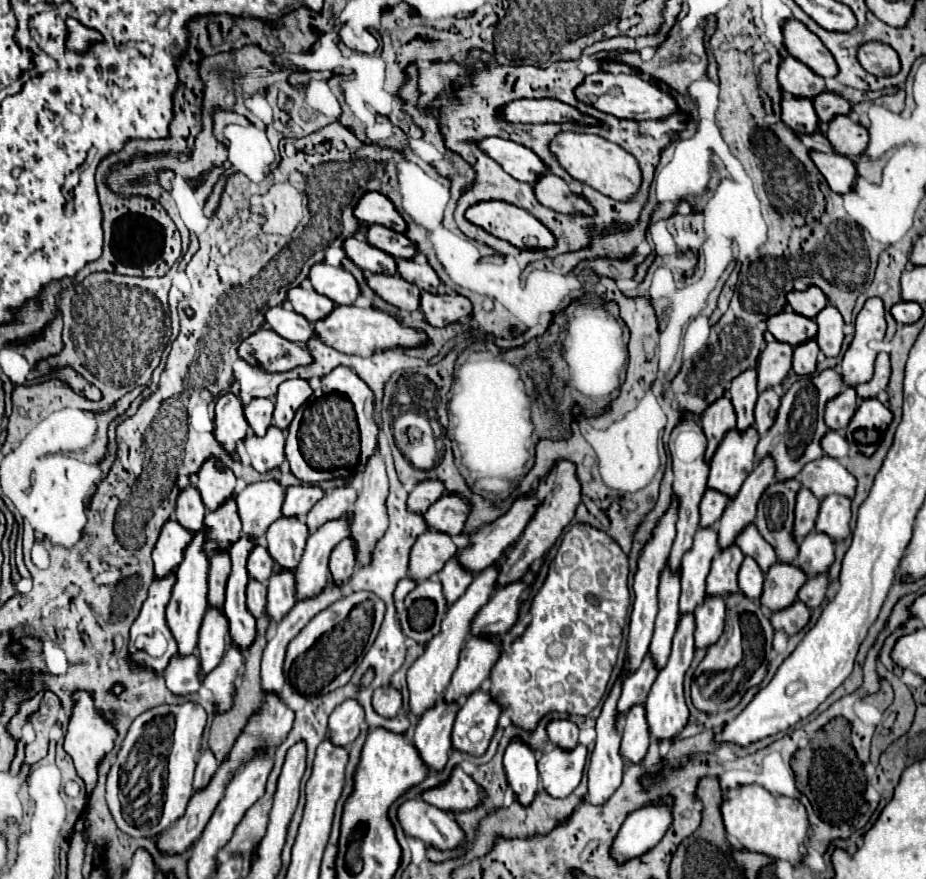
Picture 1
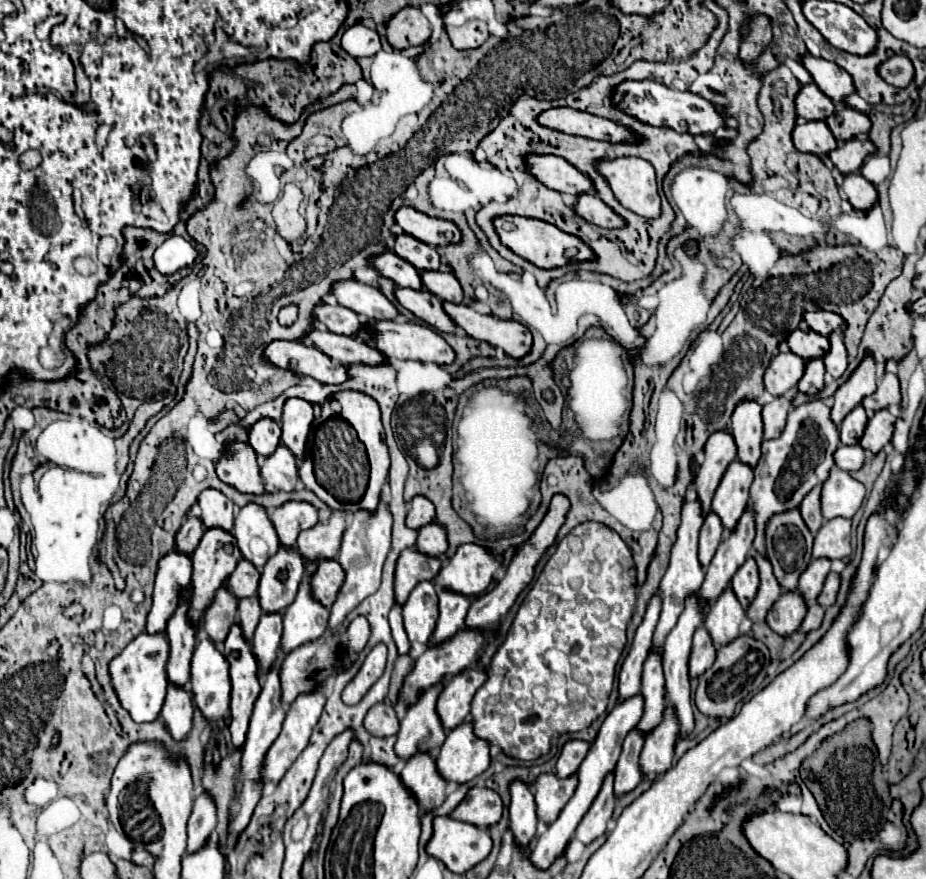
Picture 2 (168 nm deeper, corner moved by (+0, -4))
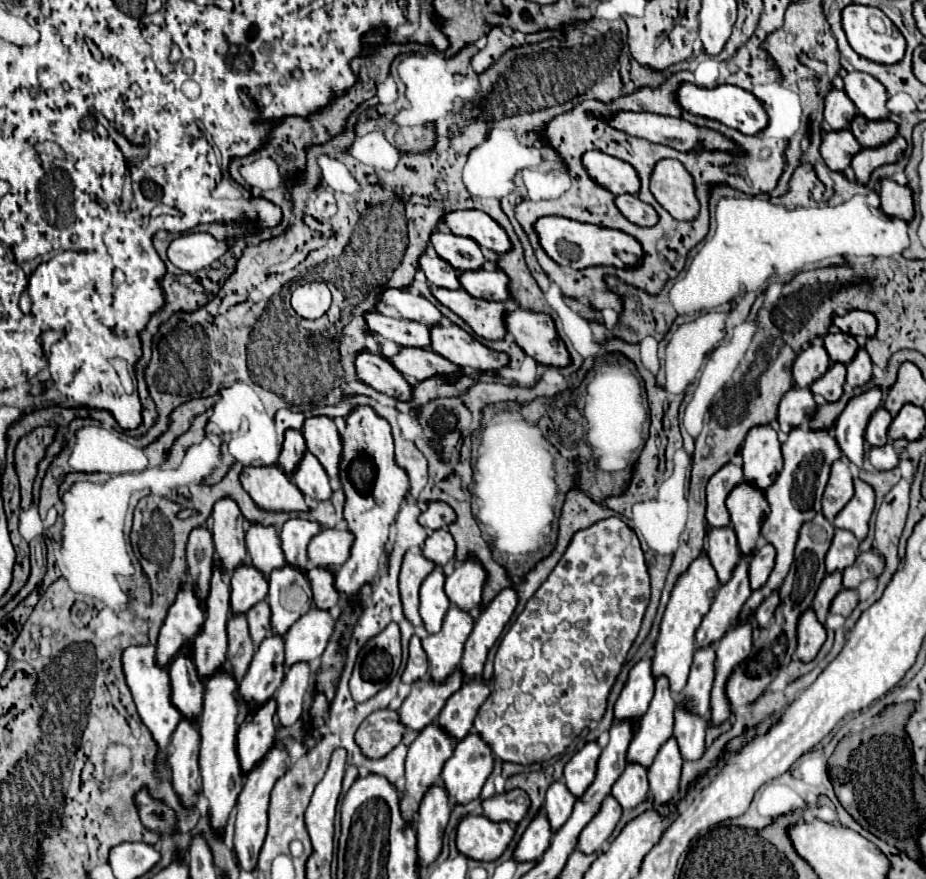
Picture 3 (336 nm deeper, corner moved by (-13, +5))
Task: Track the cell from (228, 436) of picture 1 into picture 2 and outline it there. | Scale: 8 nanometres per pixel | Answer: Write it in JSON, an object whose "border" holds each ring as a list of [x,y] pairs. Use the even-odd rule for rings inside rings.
{"border":[[[236,442],[234,454],[224,454],[216,464],[218,478],[242,494],[264,494],[266,488],[260,480],[260,468],[250,444]]]}

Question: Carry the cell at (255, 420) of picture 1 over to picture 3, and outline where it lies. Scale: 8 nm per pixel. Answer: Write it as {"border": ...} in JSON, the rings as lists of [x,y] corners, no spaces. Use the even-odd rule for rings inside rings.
{"border":[[[287,429],[285,439],[283,439],[283,447],[279,453],[279,465],[283,467],[285,473],[291,473],[295,469],[295,463],[299,463],[303,451],[305,451],[303,435],[295,429]]]}

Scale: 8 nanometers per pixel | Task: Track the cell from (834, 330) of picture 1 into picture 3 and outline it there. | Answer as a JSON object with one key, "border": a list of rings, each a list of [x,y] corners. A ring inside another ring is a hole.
{"border":[[[861,347],[851,359],[851,363],[847,363],[847,383],[851,387],[859,387],[865,385],[869,379],[871,379],[871,359],[867,351]]]}

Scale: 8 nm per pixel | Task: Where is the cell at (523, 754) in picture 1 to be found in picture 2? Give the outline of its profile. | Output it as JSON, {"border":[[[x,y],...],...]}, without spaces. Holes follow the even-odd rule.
{"border":[[[514,782],[510,786],[510,830],[514,836],[514,842],[522,848],[530,846],[536,838],[536,804],[534,794],[530,792],[530,786],[522,782]]]}

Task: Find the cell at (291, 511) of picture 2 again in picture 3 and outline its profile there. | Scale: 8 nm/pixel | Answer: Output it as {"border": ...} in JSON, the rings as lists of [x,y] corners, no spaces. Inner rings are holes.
{"border":[[[299,517],[285,521],[281,529],[281,543],[287,563],[299,563],[299,567],[307,569],[307,543],[319,531],[321,525],[317,521],[299,519]]]}

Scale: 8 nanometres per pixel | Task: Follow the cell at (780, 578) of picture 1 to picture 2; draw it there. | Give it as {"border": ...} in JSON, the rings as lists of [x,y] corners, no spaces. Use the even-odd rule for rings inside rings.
{"border":[[[784,592],[770,608],[766,622],[780,636],[792,636],[798,632],[806,616],[806,604],[798,592]]]}

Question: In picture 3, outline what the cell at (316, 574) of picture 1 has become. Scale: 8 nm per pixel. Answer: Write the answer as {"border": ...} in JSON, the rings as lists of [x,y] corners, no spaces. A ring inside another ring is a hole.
{"border":[[[313,605],[285,633],[285,665],[289,667],[297,661],[315,663],[325,651],[333,627],[335,617],[331,615],[331,611]]]}

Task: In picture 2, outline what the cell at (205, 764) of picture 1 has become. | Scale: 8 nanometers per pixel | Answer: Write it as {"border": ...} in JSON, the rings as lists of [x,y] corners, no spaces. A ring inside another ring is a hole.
{"border":[[[202,792],[194,800],[194,808],[192,808],[192,814],[188,818],[186,854],[198,852],[198,848],[202,848],[202,844],[208,842],[214,828],[216,828],[216,804],[212,802],[212,798],[206,792]]]}

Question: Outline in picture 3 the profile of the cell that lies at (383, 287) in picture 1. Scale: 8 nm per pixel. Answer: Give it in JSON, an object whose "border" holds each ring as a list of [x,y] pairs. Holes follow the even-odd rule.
{"border":[[[431,287],[433,297],[449,307],[457,317],[461,317],[477,337],[483,339],[503,339],[505,327],[503,327],[503,311],[505,307],[497,301],[485,301],[475,299],[467,295],[463,289],[441,289]]]}

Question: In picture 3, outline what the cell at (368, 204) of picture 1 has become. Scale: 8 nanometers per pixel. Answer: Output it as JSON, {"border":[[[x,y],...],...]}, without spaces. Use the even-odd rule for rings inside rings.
{"border":[[[477,209],[449,211],[443,215],[443,223],[451,229],[451,233],[469,237],[477,241],[479,247],[487,247],[495,253],[505,253],[511,249],[507,233],[483,211]]]}

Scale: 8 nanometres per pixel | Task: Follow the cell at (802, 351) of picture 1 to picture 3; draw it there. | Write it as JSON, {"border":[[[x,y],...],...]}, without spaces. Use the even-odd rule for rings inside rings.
{"border":[[[833,363],[825,375],[821,375],[813,385],[811,391],[825,401],[837,401],[843,393],[843,383],[845,383],[845,365],[843,363]]]}

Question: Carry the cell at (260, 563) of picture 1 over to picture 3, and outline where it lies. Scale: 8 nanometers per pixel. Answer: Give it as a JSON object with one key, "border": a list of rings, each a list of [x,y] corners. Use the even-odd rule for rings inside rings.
{"border":[[[239,565],[231,575],[233,613],[247,613],[267,597],[267,575],[253,565]]]}

